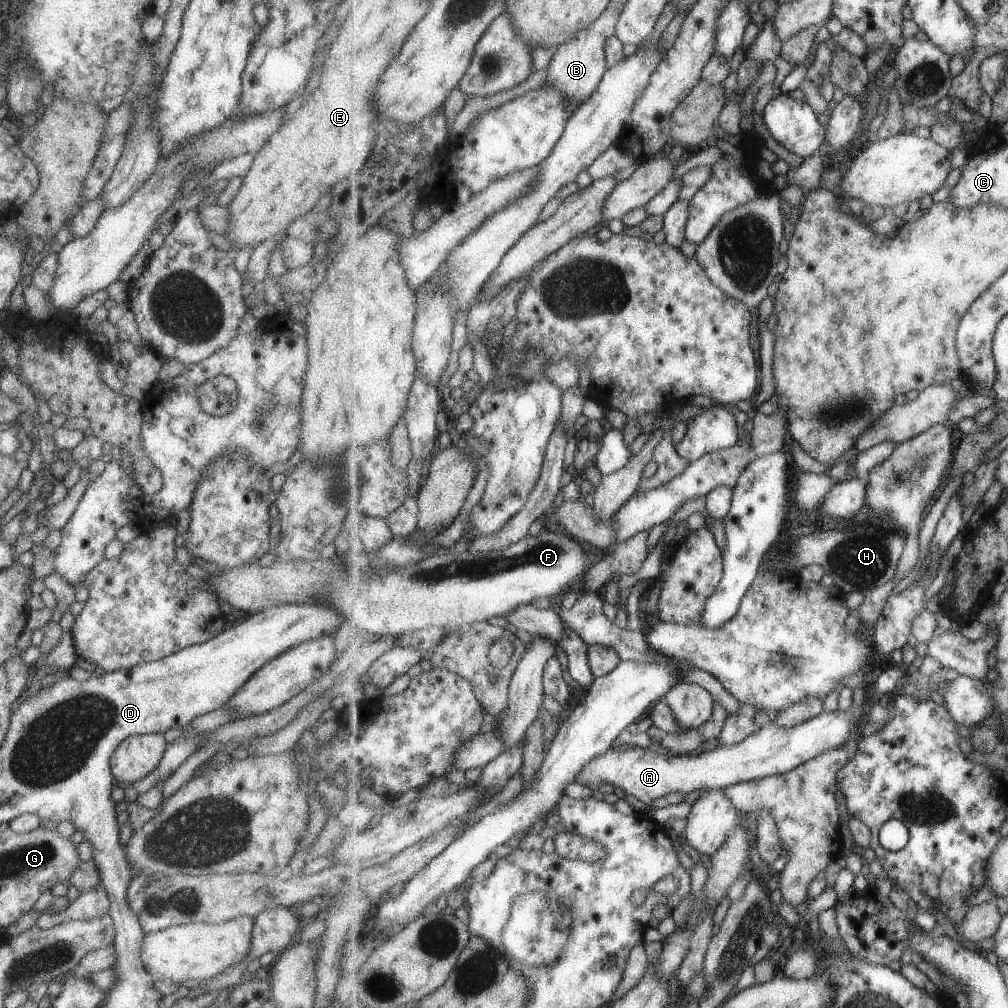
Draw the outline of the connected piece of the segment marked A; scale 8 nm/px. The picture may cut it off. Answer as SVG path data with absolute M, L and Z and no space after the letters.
M838 707L830 713L823 712L797 726L769 724L735 746L718 745L712 750L703 750L701 754L693 756L661 754L657 752L656 746L644 749L633 746L623 751L609 748L607 752L603 752L603 756L595 756L595 760L589 760L589 764L581 770L575 782L591 790L600 789L603 784L610 784L637 796L645 804L651 804L657 798L673 792L689 794L703 788L724 789L735 784L789 772L831 748L844 746L853 728L857 728L857 722L853 722L853 712Z

